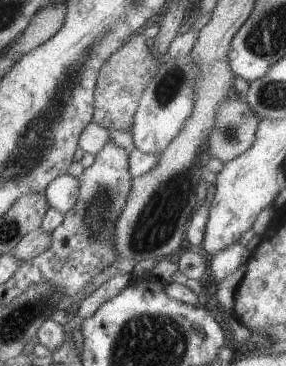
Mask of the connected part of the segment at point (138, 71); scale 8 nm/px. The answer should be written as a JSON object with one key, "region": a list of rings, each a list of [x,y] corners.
{"region":[[[143,31],[131,36],[117,51],[113,51],[99,69],[93,91],[92,122],[109,131],[130,132],[141,91],[154,75],[154,64],[149,63],[149,48]]]}

